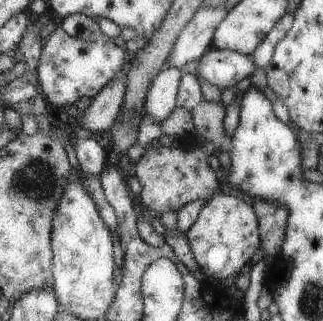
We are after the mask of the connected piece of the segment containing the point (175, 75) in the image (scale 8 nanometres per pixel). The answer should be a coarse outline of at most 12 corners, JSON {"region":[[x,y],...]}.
{"region":[[160,71],[149,86],[144,114],[160,124],[176,108],[183,74]]}

